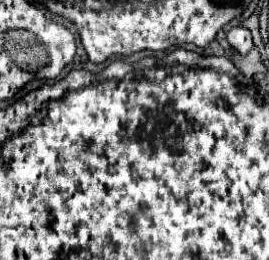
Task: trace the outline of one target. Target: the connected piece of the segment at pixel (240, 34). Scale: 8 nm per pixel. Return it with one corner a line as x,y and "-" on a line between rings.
233,27
233,29
227,33
227,39
229,39
229,43
231,43
239,53
247,53
247,51
253,47
251,33
249,33
249,29
245,29
245,27

